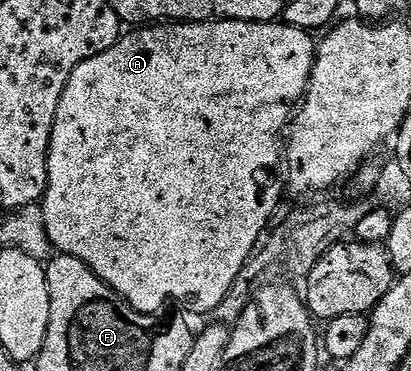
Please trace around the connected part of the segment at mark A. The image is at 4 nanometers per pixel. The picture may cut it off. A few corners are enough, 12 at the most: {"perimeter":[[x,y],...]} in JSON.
{"perimeter":[[155,23],[57,107],[45,231],[211,315],[317,45]]}

